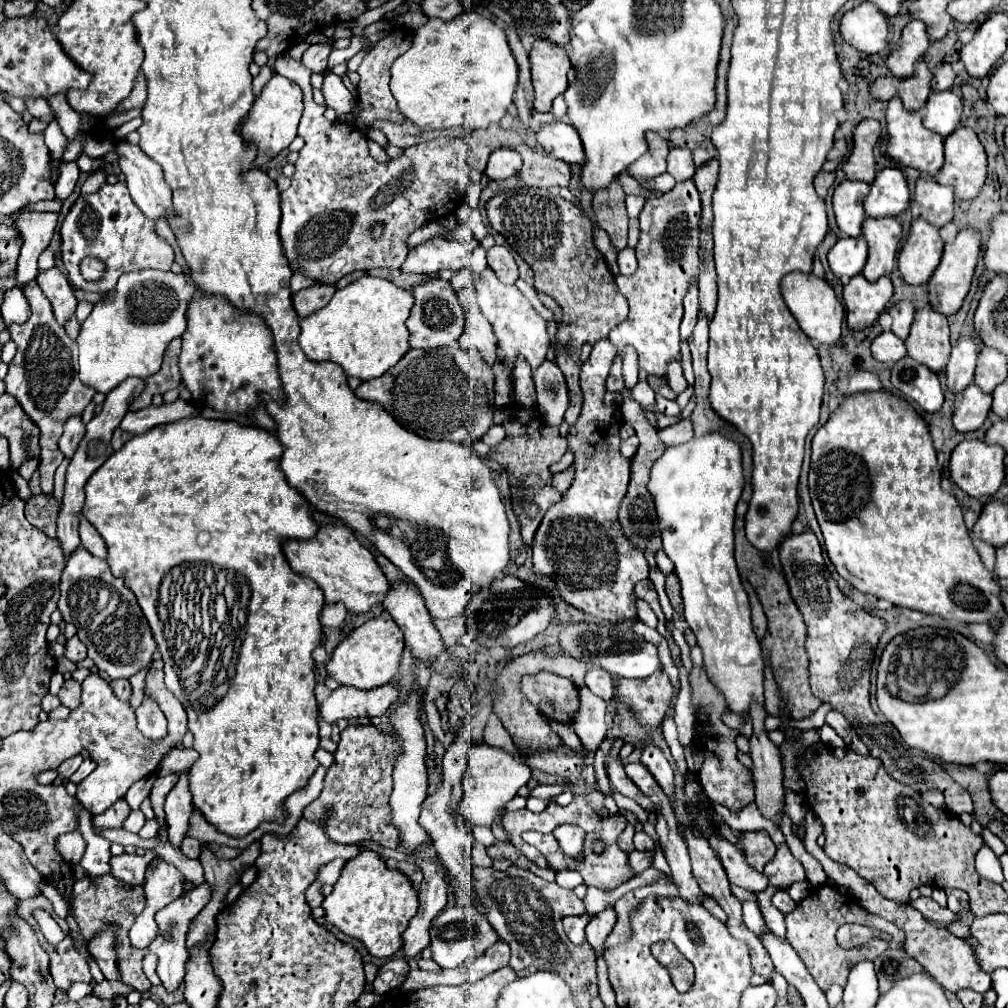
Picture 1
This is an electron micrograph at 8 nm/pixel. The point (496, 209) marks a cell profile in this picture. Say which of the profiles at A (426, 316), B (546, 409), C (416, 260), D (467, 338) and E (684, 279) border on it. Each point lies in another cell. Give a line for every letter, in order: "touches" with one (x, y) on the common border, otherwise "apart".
A: apart
B: touches (567, 388)
C: apart
D: apart
E: touches (627, 304)

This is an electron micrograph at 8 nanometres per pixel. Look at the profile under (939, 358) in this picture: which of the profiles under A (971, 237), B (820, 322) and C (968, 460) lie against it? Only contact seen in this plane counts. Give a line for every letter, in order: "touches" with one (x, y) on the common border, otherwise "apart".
A: touches (937, 310)
B: apart
C: apart

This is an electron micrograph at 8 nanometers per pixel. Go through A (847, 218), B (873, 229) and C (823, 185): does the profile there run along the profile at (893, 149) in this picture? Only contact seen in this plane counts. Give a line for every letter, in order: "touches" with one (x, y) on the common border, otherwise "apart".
A: apart
B: apart
C: apart

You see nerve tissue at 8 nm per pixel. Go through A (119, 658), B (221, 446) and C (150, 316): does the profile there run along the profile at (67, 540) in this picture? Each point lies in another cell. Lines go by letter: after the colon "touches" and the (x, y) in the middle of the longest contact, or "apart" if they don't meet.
A: touches (73, 551)
B: touches (87, 481)
C: touches (124, 380)

